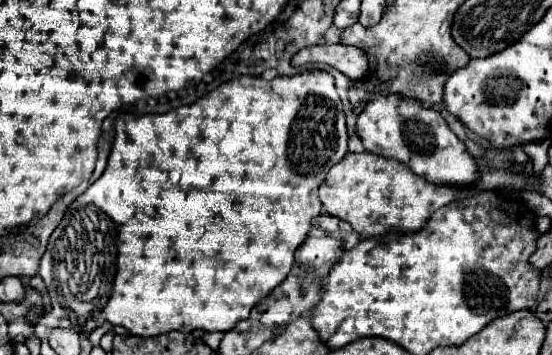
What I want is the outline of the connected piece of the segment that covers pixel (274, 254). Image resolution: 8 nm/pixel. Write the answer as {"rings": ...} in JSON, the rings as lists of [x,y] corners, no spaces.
{"rings":[[[310,69],[310,71],[302,71],[298,75],[292,75],[292,77],[276,77],[274,81],[266,81],[262,77],[250,77],[250,75],[242,75],[242,77],[236,77],[232,81],[226,81],[222,83],[220,87],[216,87],[214,91],[210,91],[208,95],[204,95],[202,99],[198,99],[196,103],[192,105],[184,105],[184,107],[178,107],[178,109],[172,109],[164,115],[132,115],[132,113],[122,113],[116,123],[114,123],[114,129],[116,129],[116,137],[114,137],[114,145],[112,145],[112,153],[110,153],[110,159],[108,159],[108,167],[104,171],[104,175],[92,183],[68,209],[66,209],[66,215],[64,219],[60,221],[60,225],[54,229],[54,233],[50,235],[50,241],[48,241],[48,249],[40,261],[40,271],[38,275],[44,279],[46,287],[48,287],[48,293],[52,297],[52,311],[42,315],[40,317],[40,323],[36,325],[38,333],[44,331],[44,329],[54,329],[54,327],[68,327],[68,329],[84,329],[84,331],[94,331],[96,327],[104,325],[106,321],[112,323],[112,325],[120,325],[120,327],[126,327],[132,335],[138,335],[138,337],[156,337],[156,335],[162,335],[162,333],[170,333],[170,331],[184,331],[184,333],[190,333],[190,331],[230,331],[238,321],[244,321],[248,319],[250,311],[254,309],[254,305],[258,305],[262,299],[266,299],[274,287],[278,287],[286,275],[290,273],[292,265],[294,265],[294,251],[300,247],[300,243],[306,239],[308,231],[310,231],[310,223],[314,217],[318,217],[322,213],[322,205],[320,205],[320,199],[318,199],[318,187],[322,185],[326,173],[330,171],[330,167],[334,167],[346,153],[348,153],[348,133],[346,133],[346,115],[344,115],[344,109],[342,109],[342,101],[338,97],[338,91],[336,91],[336,85],[334,85],[334,77],[328,73],[328,71],[320,71],[320,69]]]}

